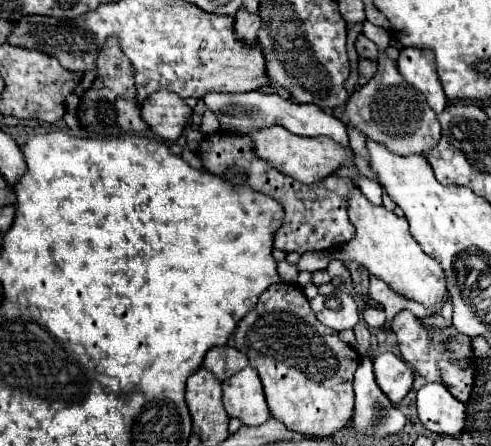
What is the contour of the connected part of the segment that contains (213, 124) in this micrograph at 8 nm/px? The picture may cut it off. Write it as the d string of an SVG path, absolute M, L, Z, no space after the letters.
M206 111L206 113L202 115L202 125L200 125L200 131L202 131L204 135L212 135L212 133L216 133L218 129L220 129L220 125L218 125L216 115L214 115L212 111Z

